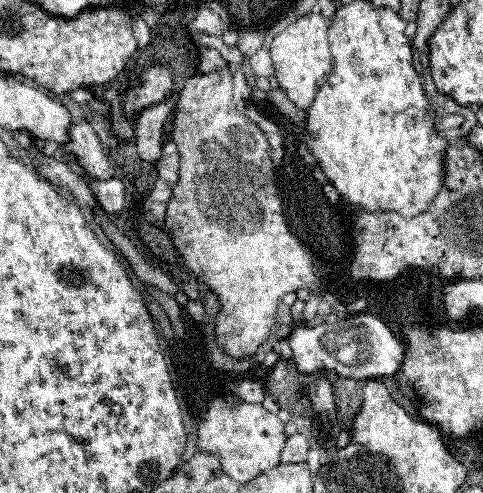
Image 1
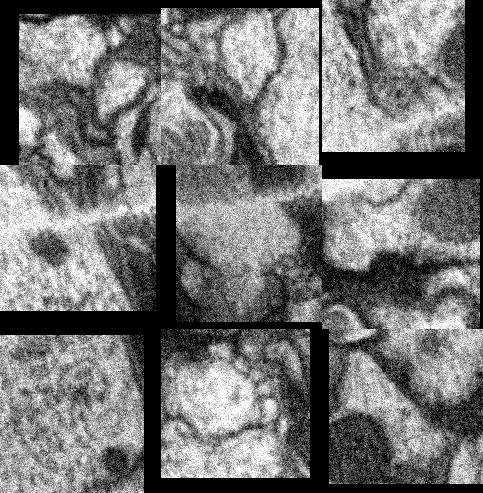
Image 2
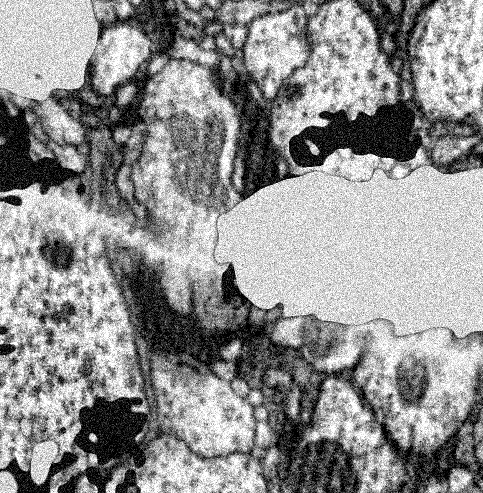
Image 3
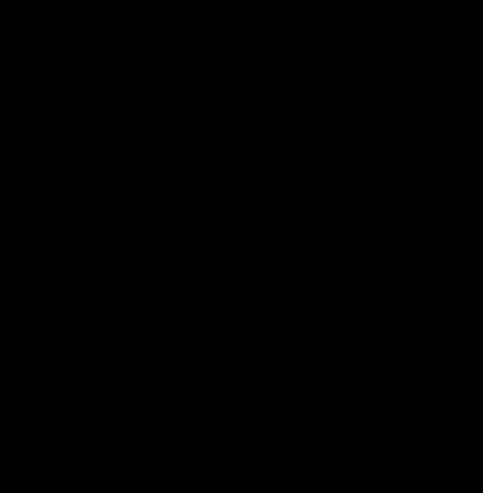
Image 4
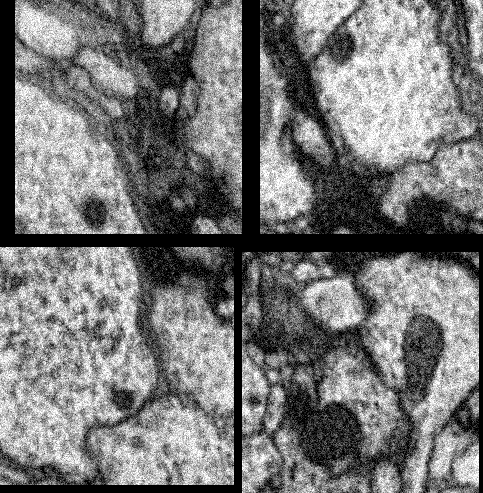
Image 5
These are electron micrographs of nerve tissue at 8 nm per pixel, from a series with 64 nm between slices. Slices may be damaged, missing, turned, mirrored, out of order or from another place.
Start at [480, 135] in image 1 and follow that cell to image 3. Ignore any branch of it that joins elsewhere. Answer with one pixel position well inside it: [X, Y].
[449, 149]

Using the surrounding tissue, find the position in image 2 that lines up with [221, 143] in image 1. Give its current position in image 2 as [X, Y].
[173, 135]

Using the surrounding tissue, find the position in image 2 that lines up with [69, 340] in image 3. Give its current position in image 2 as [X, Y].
[62, 360]

